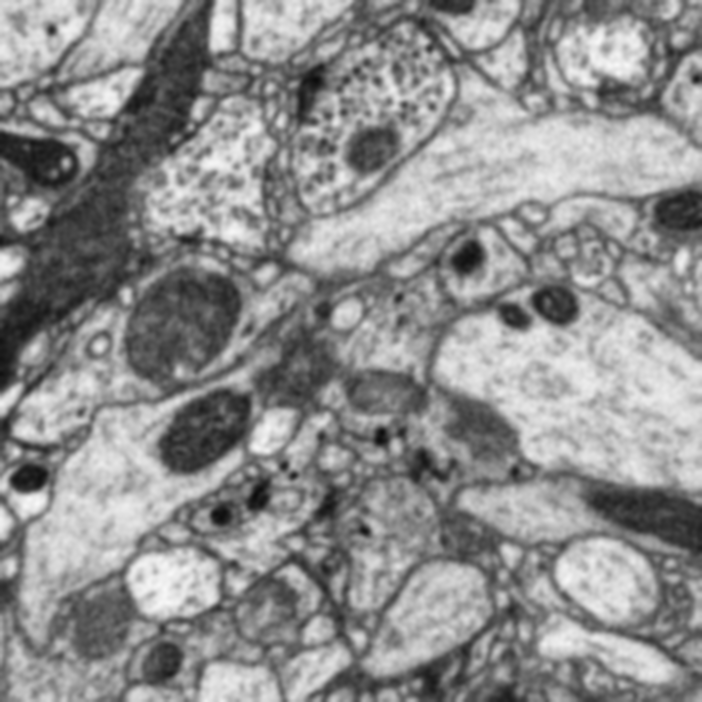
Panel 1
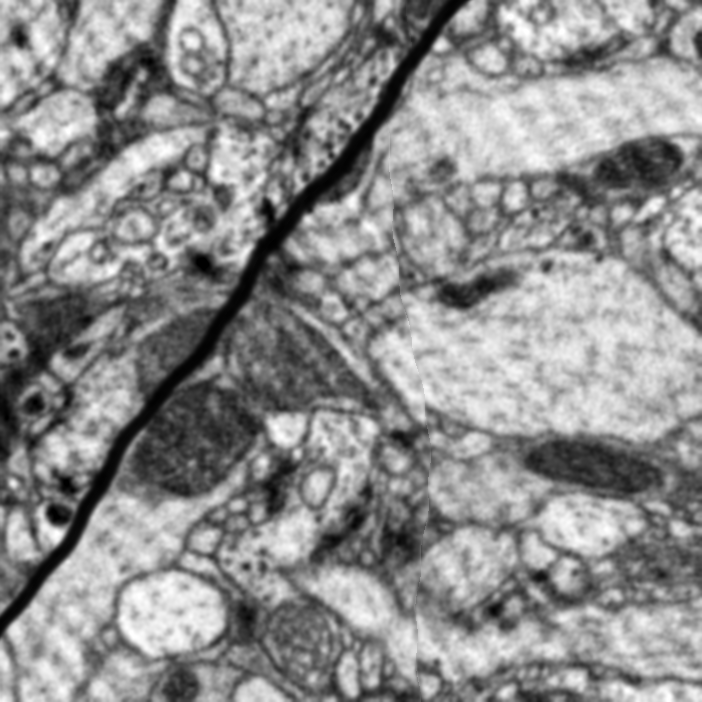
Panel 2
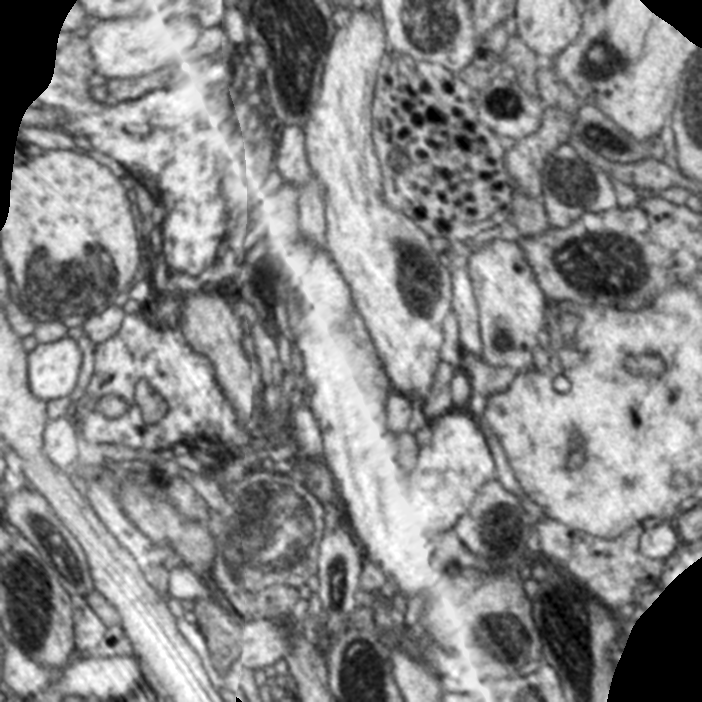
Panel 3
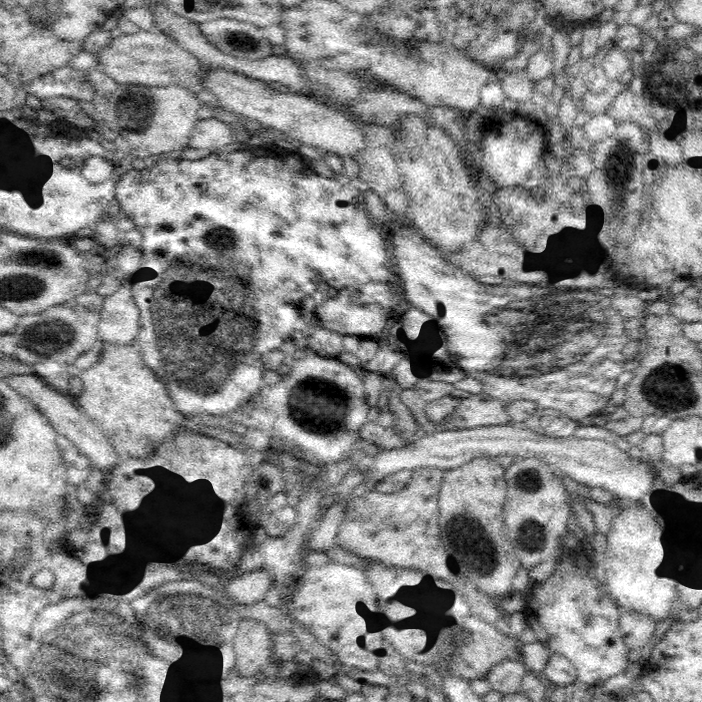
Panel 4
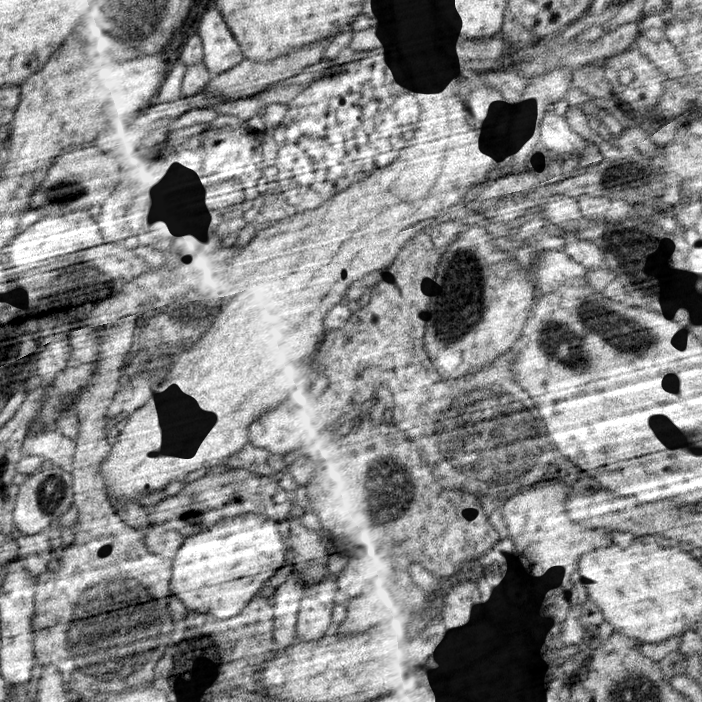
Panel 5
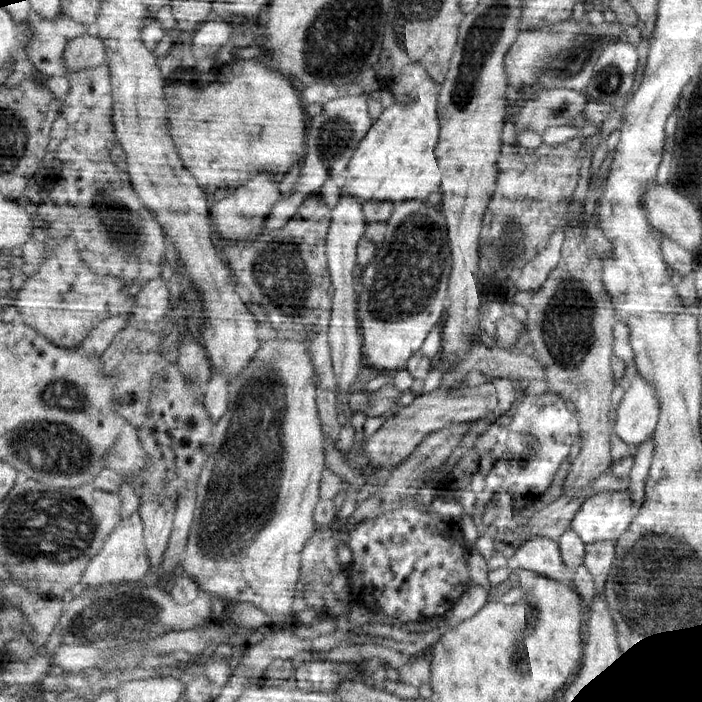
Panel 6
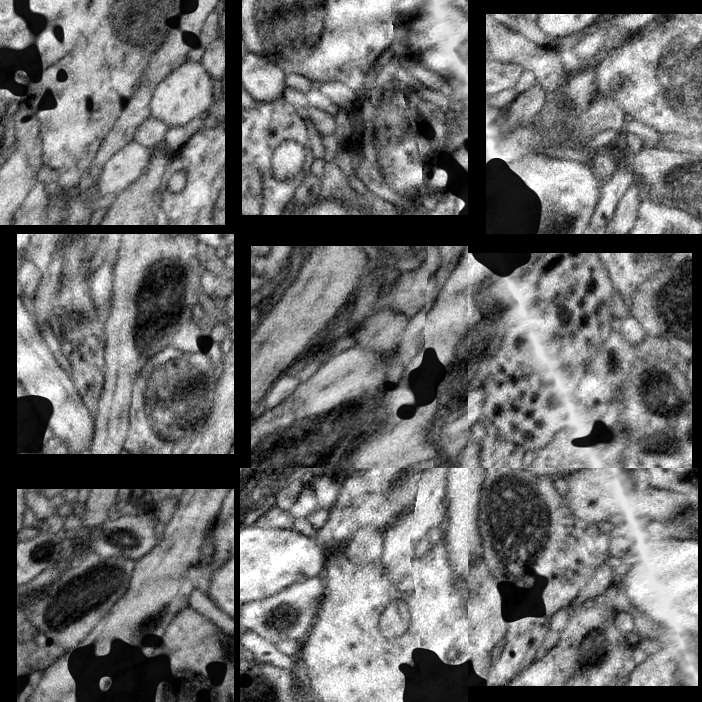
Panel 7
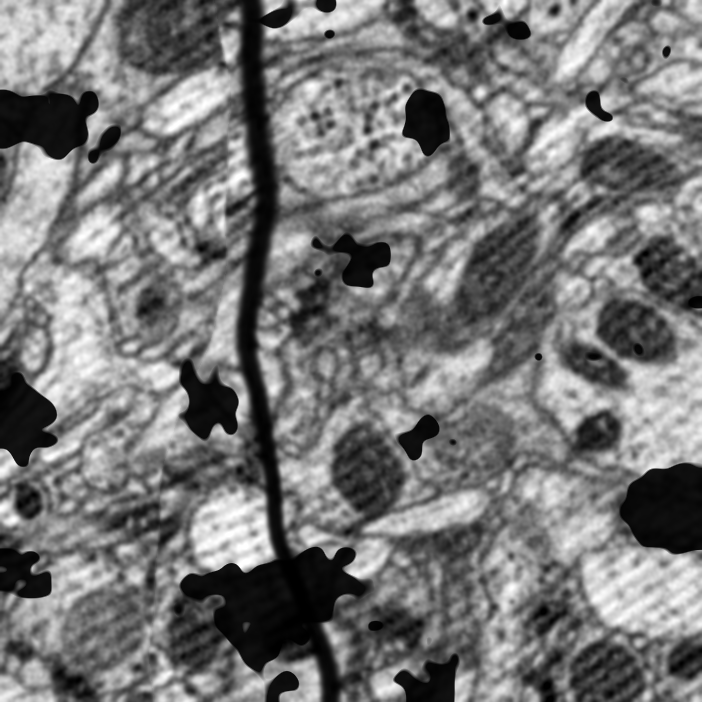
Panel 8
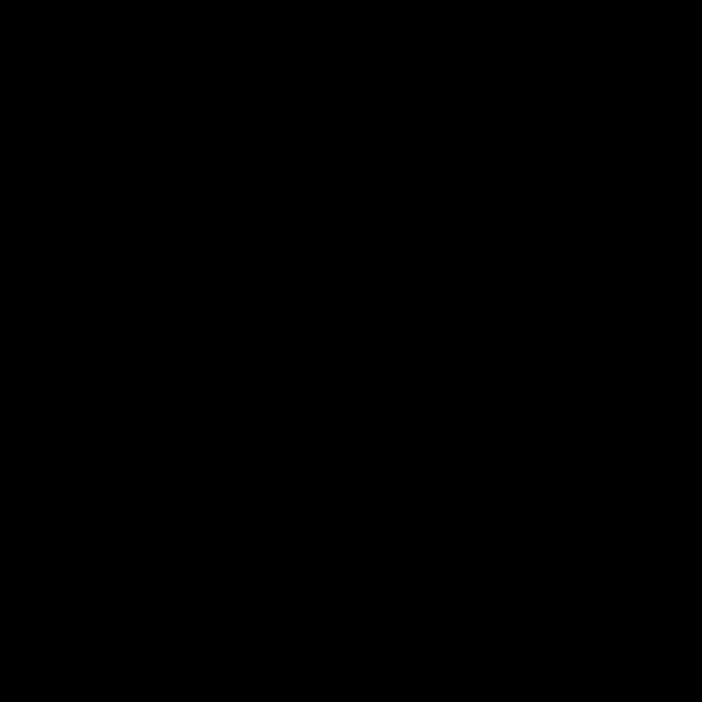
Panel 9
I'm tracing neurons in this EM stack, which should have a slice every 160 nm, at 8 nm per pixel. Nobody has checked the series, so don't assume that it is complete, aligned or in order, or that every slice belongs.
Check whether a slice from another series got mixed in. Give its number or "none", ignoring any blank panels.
4

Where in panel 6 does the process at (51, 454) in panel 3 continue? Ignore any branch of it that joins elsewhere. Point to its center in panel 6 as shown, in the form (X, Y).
(636, 417)

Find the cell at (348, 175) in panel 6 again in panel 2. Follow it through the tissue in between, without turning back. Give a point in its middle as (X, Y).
(169, 615)

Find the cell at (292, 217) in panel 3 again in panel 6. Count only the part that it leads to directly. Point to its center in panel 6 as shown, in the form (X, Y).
(395, 438)

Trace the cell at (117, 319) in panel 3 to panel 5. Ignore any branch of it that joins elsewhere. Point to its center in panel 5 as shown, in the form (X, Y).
(222, 51)

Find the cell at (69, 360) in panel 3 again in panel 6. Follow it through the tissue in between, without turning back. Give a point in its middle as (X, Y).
(604, 514)

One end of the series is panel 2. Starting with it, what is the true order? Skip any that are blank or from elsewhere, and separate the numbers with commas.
2, 1, 5, 8, 6, 7, 3

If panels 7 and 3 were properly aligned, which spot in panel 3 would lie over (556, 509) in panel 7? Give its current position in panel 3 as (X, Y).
(620, 226)

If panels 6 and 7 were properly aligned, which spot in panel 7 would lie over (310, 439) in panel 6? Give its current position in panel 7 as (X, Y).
(454, 298)

